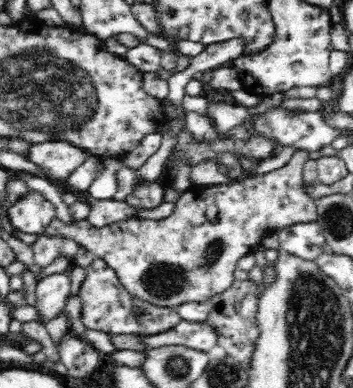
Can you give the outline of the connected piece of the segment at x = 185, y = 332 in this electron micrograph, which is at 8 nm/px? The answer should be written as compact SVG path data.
M181 320L173 329L165 333L141 336L140 340L148 348L156 346L182 345L207 353L216 345L216 332L207 322Z

